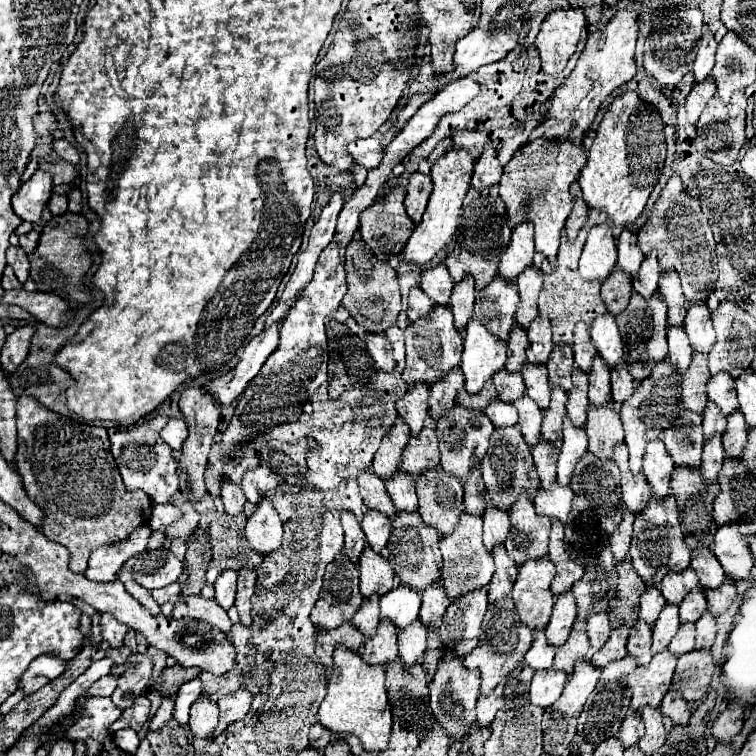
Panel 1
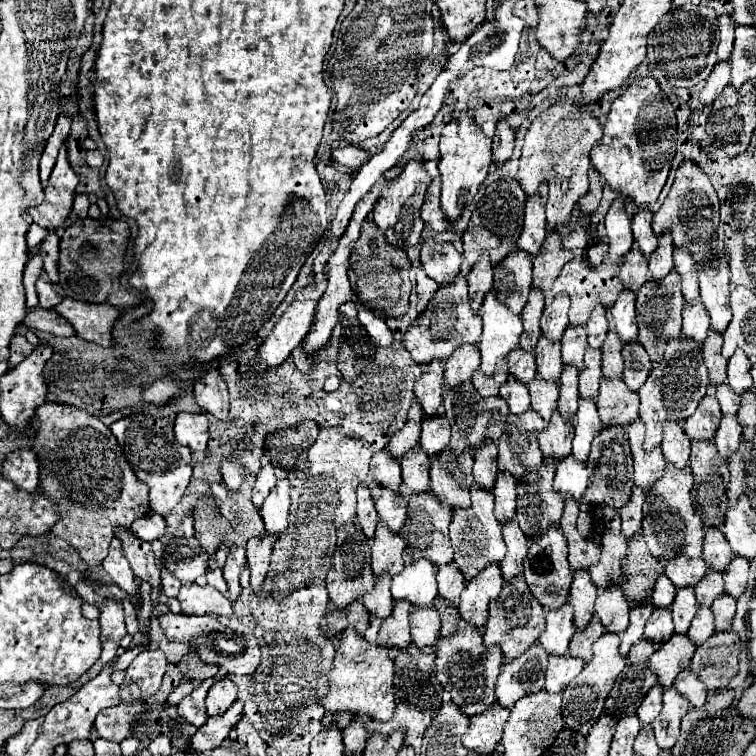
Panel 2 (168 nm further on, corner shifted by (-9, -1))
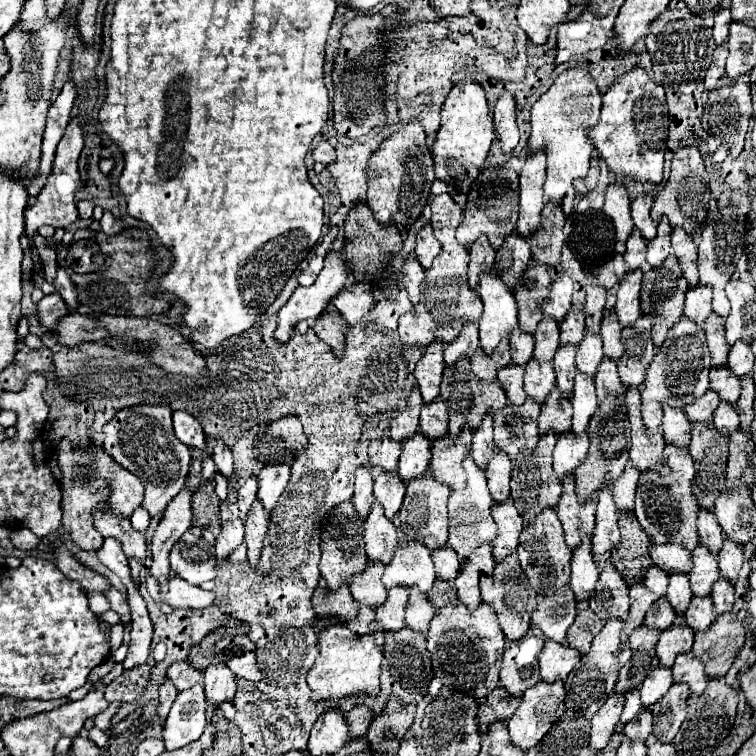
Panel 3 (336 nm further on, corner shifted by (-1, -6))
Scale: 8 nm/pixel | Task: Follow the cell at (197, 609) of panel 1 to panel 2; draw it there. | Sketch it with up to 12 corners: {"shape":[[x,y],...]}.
{"shape":[[182,585],[186,615],[232,615],[232,603],[210,585]]}

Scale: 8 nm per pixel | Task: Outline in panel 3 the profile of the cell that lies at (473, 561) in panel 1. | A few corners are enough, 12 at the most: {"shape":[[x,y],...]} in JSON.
{"shape":[[464,460],[448,500],[448,546],[466,560],[496,538],[486,474]]}

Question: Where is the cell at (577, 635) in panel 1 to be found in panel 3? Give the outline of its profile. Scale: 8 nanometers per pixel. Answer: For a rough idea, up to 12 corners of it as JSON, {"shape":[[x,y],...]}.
{"shape":[[582,608],[566,632],[566,644],[580,654],[604,622],[590,608]]}

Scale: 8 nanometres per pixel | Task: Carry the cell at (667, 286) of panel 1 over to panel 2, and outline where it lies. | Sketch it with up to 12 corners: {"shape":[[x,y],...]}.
{"shape":[[676,249],[674,265],[682,275],[688,303],[698,299],[698,271],[690,251]]}

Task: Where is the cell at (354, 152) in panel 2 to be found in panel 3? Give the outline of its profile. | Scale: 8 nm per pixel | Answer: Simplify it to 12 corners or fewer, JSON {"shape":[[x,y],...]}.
{"shape":[[320,142],[314,150],[314,162],[326,166],[336,162],[336,150],[328,142]]}

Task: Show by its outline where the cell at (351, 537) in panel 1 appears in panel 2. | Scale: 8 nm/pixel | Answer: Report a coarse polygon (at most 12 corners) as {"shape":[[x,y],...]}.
{"shape":[[366,483],[358,487],[356,519],[366,537],[374,535],[378,515]]}

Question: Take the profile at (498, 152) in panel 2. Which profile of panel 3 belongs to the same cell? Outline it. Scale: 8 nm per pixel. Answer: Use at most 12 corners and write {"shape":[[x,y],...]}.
{"shape":[[504,92],[494,106],[494,130],[504,154],[518,144],[516,104]]}

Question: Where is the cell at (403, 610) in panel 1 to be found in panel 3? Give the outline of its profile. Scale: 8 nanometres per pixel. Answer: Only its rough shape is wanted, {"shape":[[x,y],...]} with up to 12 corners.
{"shape":[[420,542],[398,544],[386,566],[386,588],[406,586],[424,594],[436,574]]}

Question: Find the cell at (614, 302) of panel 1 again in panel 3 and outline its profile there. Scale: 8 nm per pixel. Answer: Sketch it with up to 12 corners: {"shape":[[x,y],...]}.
{"shape":[[640,234],[626,242],[624,264],[630,270],[642,266],[646,244]]}

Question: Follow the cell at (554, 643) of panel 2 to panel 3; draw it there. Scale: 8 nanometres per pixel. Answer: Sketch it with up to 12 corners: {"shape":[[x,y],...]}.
{"shape":[[564,586],[532,612],[544,638],[564,642],[576,598]]}

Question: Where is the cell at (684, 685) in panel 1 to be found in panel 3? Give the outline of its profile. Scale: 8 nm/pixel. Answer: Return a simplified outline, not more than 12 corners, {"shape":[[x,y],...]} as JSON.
{"shape":[[732,612],[696,634],[692,658],[708,680],[726,676],[744,646]]}

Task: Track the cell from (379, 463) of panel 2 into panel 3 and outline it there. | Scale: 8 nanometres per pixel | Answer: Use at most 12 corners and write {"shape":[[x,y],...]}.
{"shape":[[382,438],[370,444],[368,462],[396,472],[402,442]]}

